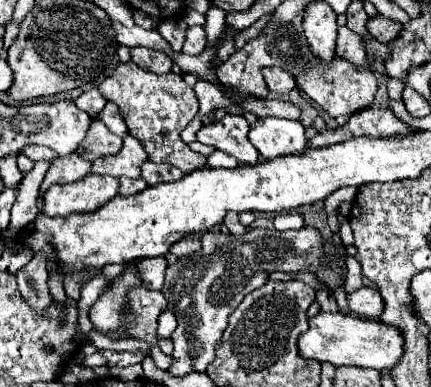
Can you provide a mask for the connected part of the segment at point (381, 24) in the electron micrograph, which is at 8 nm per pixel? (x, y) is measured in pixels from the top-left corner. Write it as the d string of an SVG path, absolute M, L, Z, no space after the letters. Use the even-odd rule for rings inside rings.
M375 16L375 18L369 18L367 28L379 42L391 42L401 34L403 26L401 26L401 22L389 20L385 16Z

